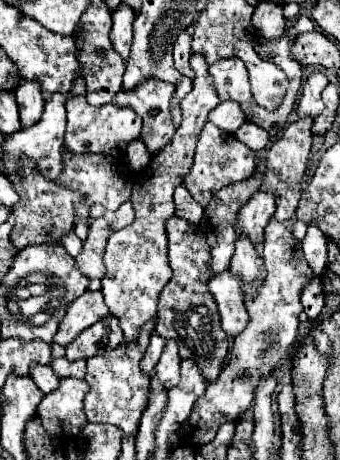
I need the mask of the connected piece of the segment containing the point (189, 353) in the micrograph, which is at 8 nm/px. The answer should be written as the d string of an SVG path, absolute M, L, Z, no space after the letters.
M170 218L168 230L168 258L172 268L172 280L164 286L158 300L156 332L162 338L174 338L180 348L182 360L192 360L200 366L200 372L208 380L216 380L224 368L228 354L228 334L220 326L220 316L216 302L208 290L208 284L200 280L206 270L210 270L210 246L206 244L206 234L202 234L198 224L190 224L182 218Z

